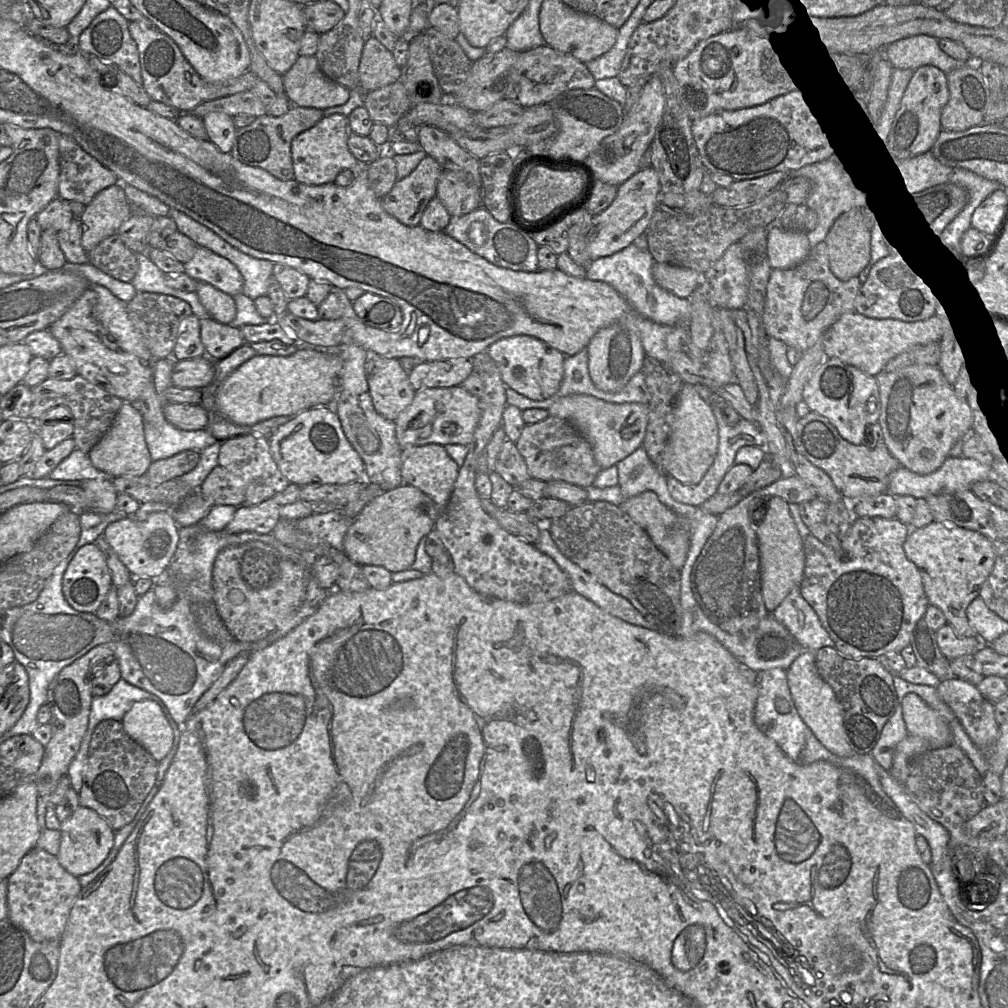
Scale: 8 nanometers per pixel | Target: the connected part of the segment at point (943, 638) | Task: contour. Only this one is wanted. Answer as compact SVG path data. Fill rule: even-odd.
M947 623L935 633L938 647L948 660L973 655L984 645L978 636L962 637L958 635L954 628Z

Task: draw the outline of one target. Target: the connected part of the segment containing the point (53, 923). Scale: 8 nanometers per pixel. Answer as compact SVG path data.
M35 846L8 877L7 917L33 940L59 941L75 899L81 891L77 877L68 873L57 856Z

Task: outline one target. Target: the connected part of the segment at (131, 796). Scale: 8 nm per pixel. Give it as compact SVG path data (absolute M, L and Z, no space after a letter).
M103 720L94 728L83 770L79 805L94 810L116 831L129 824L156 781L157 761L123 730L120 721Z

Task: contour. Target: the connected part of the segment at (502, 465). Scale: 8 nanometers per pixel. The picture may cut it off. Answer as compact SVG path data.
M505 439L495 463L495 471L512 487L517 487L531 477L526 462L515 442Z

